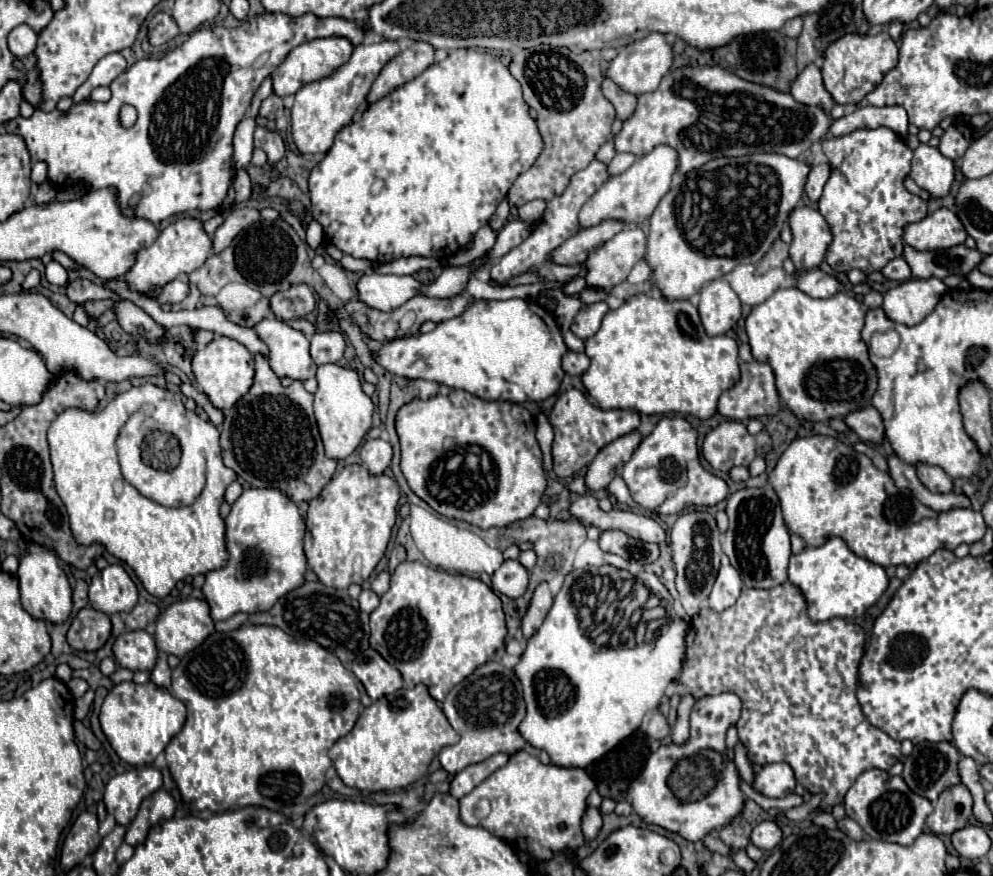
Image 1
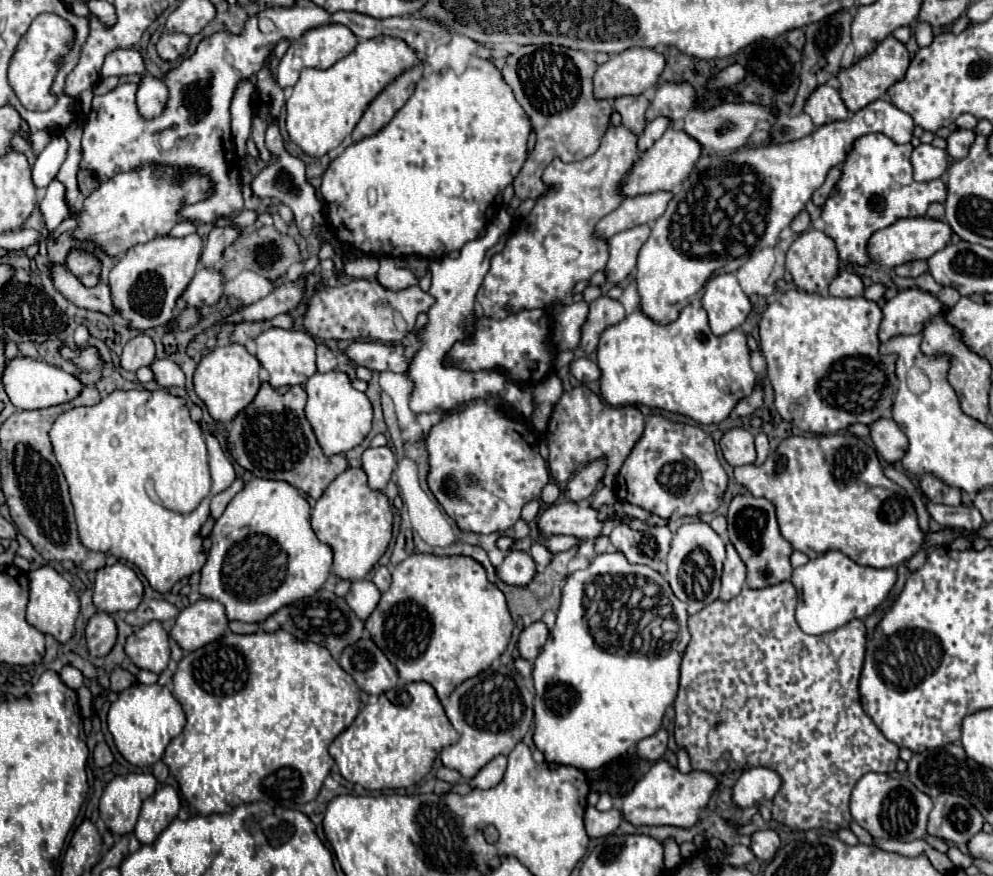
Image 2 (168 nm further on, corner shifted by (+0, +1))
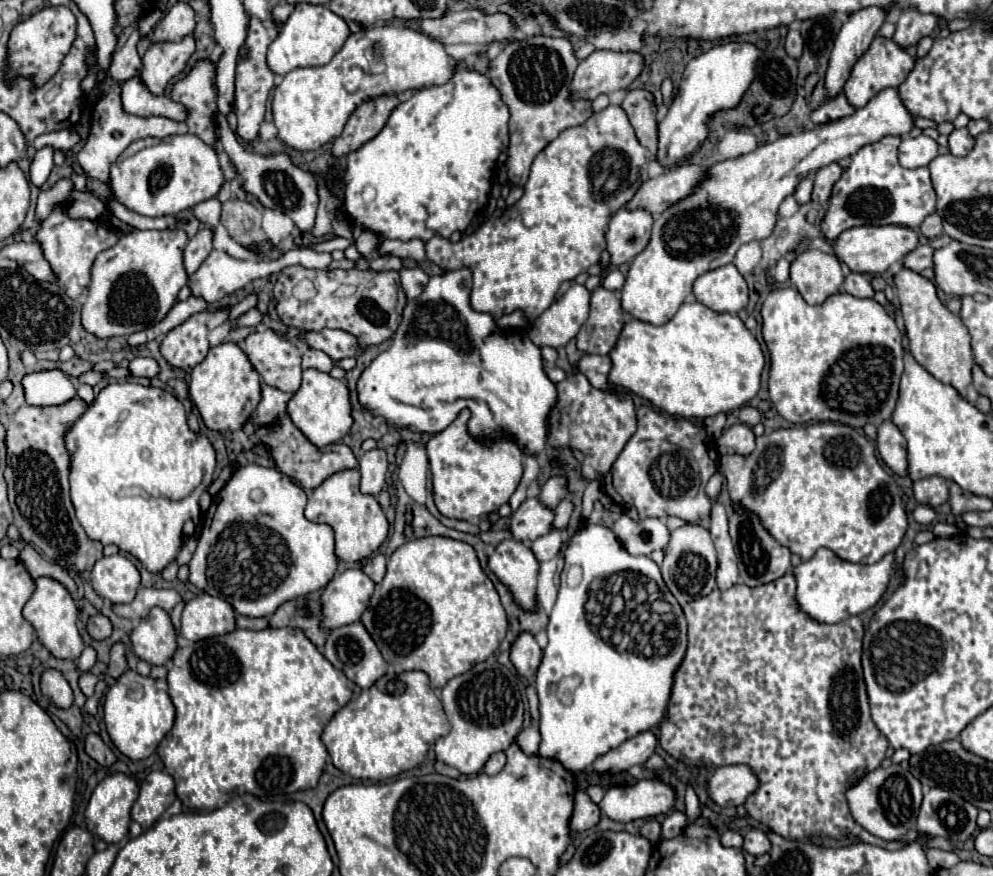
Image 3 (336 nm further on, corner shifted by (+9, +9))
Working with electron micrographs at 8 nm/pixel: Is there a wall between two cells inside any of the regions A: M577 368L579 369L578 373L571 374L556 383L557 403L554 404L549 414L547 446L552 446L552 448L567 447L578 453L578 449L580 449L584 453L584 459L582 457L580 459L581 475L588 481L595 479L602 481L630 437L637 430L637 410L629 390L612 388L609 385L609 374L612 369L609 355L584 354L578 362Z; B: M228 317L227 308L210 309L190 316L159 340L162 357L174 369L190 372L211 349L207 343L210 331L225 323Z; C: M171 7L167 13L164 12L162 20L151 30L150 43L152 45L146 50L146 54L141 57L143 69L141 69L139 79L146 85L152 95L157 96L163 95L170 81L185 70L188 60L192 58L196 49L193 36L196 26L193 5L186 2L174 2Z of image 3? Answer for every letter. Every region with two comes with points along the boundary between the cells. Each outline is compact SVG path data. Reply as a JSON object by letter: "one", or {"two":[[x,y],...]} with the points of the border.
{"A":{"two":[[579,372],[596,388],[612,388]]},"B":"one","C":{"two":[[192,35],[188,34],[179,41],[155,42],[152,44]]}}

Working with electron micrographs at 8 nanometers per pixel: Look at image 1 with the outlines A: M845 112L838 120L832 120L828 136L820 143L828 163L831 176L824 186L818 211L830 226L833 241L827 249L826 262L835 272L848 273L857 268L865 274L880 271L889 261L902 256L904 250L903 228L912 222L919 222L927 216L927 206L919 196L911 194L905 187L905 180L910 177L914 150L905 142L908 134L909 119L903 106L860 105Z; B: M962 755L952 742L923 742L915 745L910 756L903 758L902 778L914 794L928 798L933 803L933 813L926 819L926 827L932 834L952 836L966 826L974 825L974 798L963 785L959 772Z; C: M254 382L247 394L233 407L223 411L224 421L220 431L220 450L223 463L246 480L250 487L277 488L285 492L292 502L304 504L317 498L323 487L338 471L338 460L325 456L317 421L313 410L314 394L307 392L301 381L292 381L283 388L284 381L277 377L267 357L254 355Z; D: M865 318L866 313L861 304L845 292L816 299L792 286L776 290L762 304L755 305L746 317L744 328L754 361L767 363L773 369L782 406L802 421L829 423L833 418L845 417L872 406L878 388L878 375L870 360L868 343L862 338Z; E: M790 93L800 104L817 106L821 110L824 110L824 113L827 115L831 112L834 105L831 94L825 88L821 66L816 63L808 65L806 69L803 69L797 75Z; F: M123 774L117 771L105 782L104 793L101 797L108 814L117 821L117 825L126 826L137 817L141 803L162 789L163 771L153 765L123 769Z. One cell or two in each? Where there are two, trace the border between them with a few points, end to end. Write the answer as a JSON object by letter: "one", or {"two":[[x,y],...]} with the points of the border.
{"A":{"two":[[828,136],[840,136],[859,128],[883,126],[888,127],[903,138]]},"B":{"two":[[961,783],[951,785],[945,789],[933,804]]},"C":"one","D":"one","E":"one","F":"one"}

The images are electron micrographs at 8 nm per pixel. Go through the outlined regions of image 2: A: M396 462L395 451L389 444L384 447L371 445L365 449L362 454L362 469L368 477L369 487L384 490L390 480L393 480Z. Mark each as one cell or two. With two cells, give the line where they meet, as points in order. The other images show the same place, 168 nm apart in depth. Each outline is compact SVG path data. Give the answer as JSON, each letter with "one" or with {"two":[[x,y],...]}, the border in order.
{"A":"one"}

